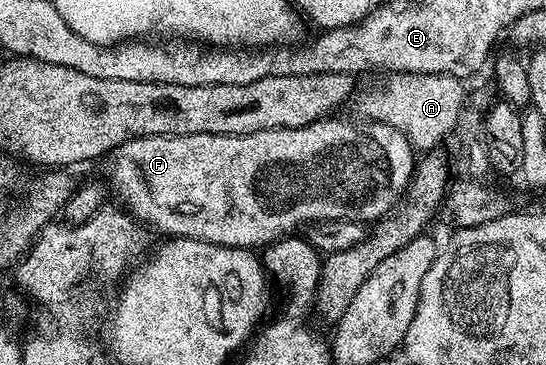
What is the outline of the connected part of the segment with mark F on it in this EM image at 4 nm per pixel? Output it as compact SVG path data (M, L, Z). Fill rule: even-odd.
M334 115L299 129L273 129L272 131L256 131L248 135L184 135L183 137L135 137L133 141L125 141L113 154L114 162L110 165L109 188L118 192L123 206L137 217L143 226L154 224L160 232L170 237L191 237L207 241L213 245L227 245L233 249L253 250L254 245L265 247L282 240L283 237L298 231L298 228L309 227L316 221L361 221L373 223L387 216L394 206L402 200L411 188L416 164L416 150L404 133L396 131L379 121L358 119L341 121L341 116Z

